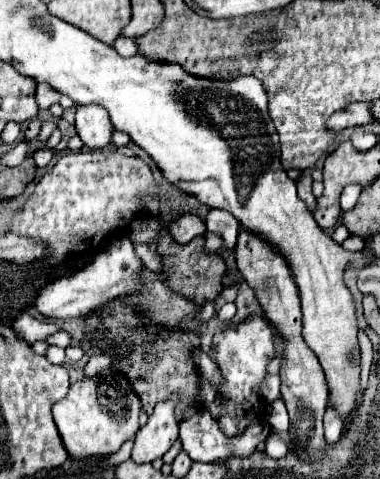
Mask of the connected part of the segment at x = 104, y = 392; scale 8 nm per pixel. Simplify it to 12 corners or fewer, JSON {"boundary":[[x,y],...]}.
{"boundary":[[115,368],[55,402],[69,456],[109,456],[137,434],[139,396]]}

